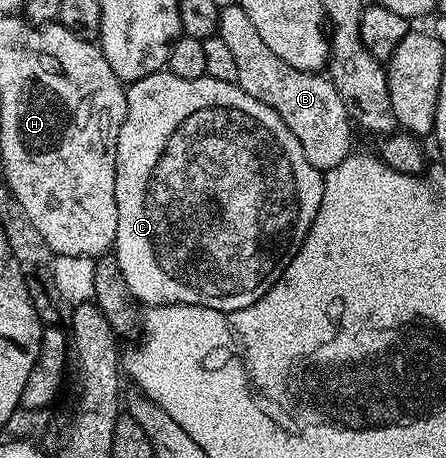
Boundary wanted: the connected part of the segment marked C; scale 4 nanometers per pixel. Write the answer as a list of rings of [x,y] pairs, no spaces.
[[[159,72],[152,76],[144,76],[144,80],[129,83],[126,86],[126,115],[116,144],[116,212],[118,213],[118,219],[116,220],[116,240],[112,253],[120,264],[120,272],[124,272],[124,280],[127,282],[132,296],[146,308],[152,306],[207,306],[217,310],[239,310],[256,304],[256,300],[260,300],[268,293],[283,268],[294,259],[296,252],[302,246],[302,241],[306,239],[308,228],[312,224],[312,220],[316,220],[316,212],[320,208],[320,200],[324,196],[323,177],[323,171],[316,169],[312,164],[308,164],[308,160],[304,156],[304,148],[300,148],[300,140],[296,140],[296,136],[292,136],[288,124],[284,124],[284,120],[280,120],[280,116],[276,116],[276,112],[272,112],[272,108],[268,108],[268,104],[248,96],[248,92],[244,92],[233,82],[212,80],[207,77],[197,78],[196,80],[180,80],[180,76],[175,74]]]

